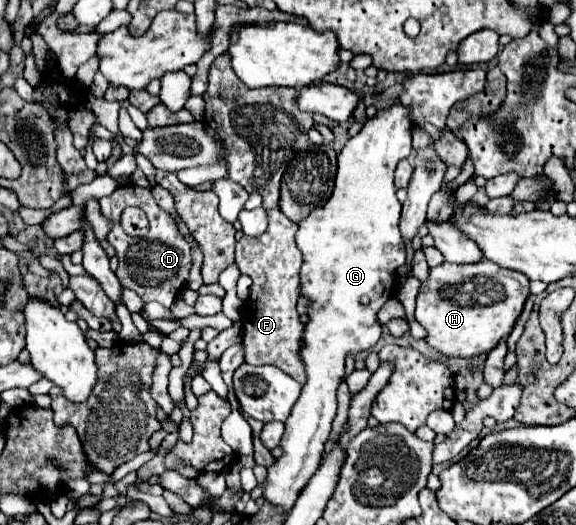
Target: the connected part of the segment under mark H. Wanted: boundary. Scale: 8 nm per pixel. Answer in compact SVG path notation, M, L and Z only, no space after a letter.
M488 259L470 265L442 263L430 269L428 281L420 287L416 321L428 331L426 341L438 353L446 357L476 357L490 353L510 335L528 295L530 281L524 273L502 269Z

